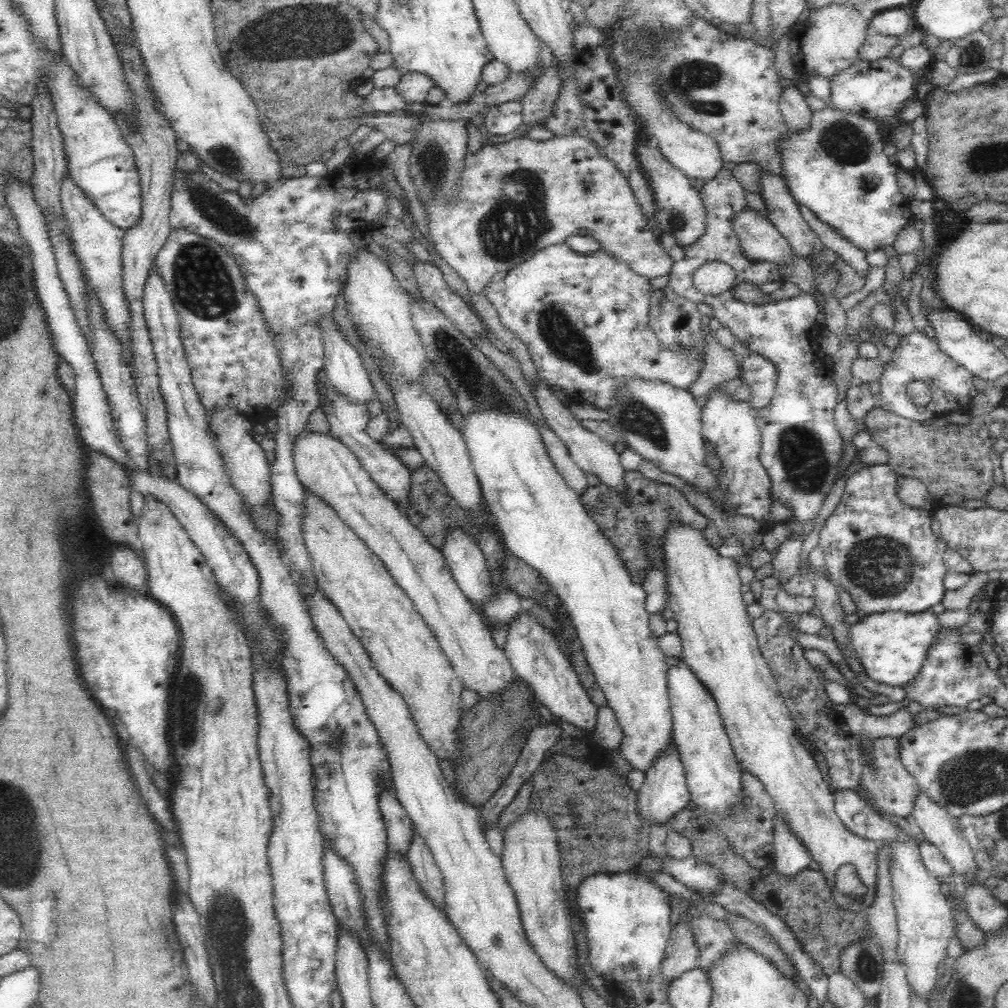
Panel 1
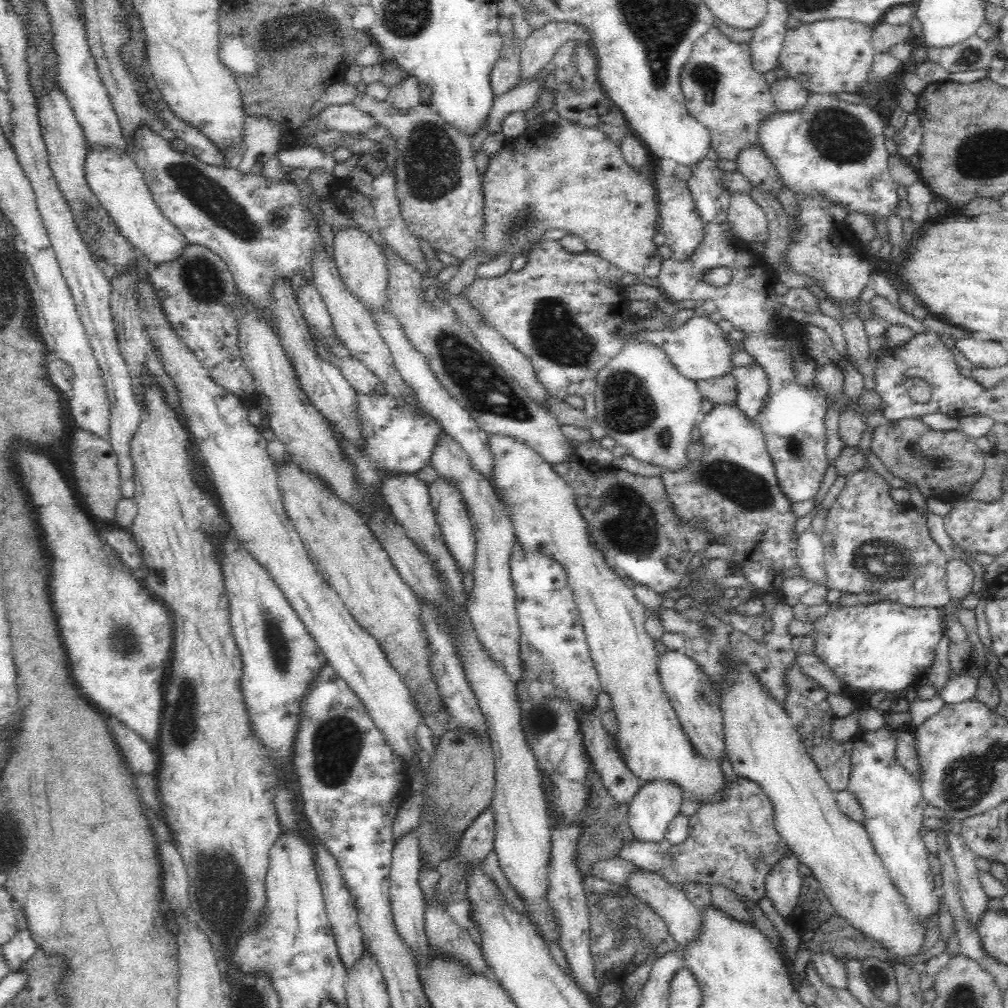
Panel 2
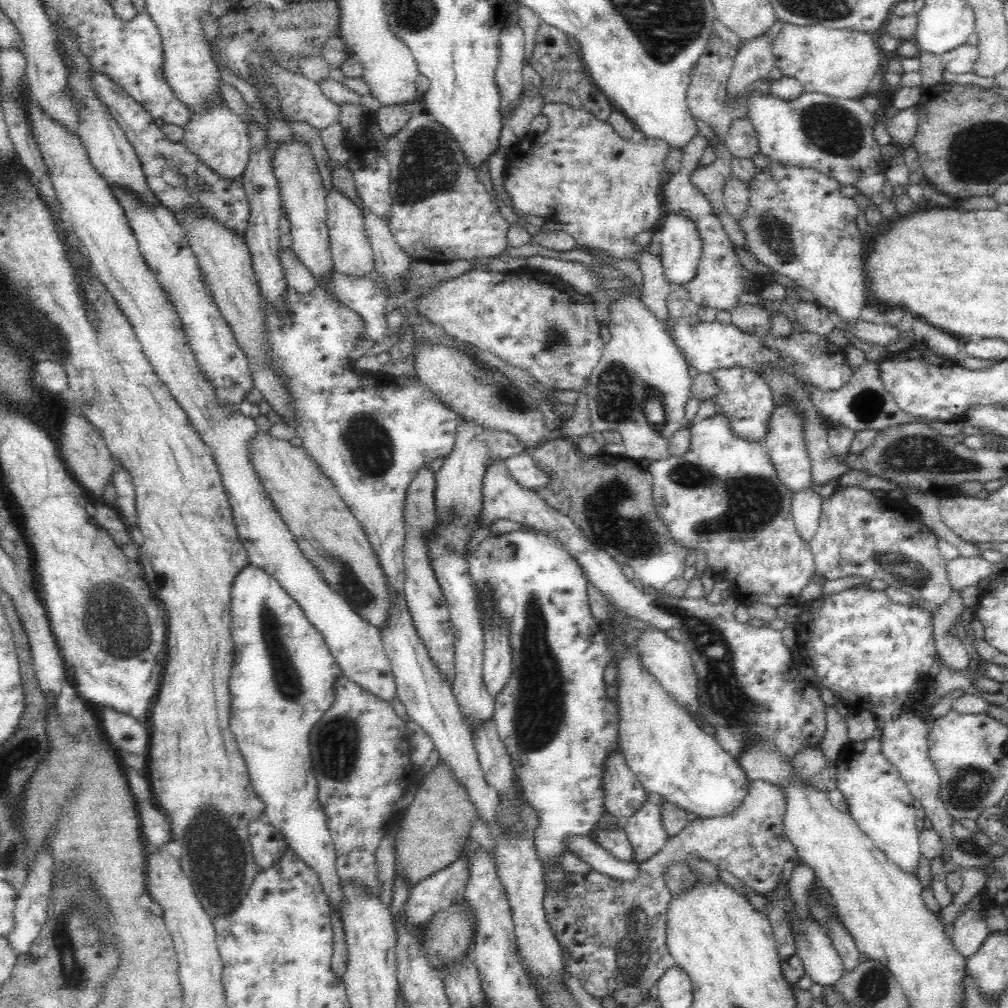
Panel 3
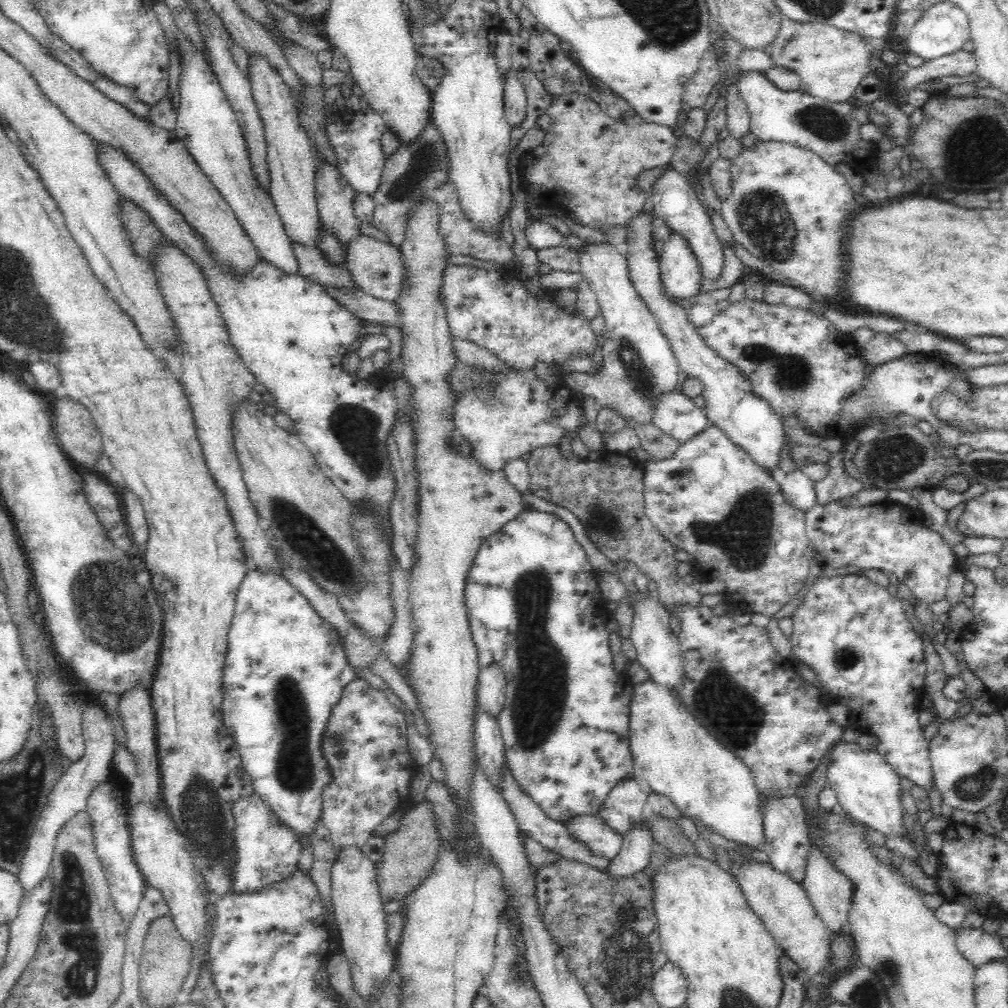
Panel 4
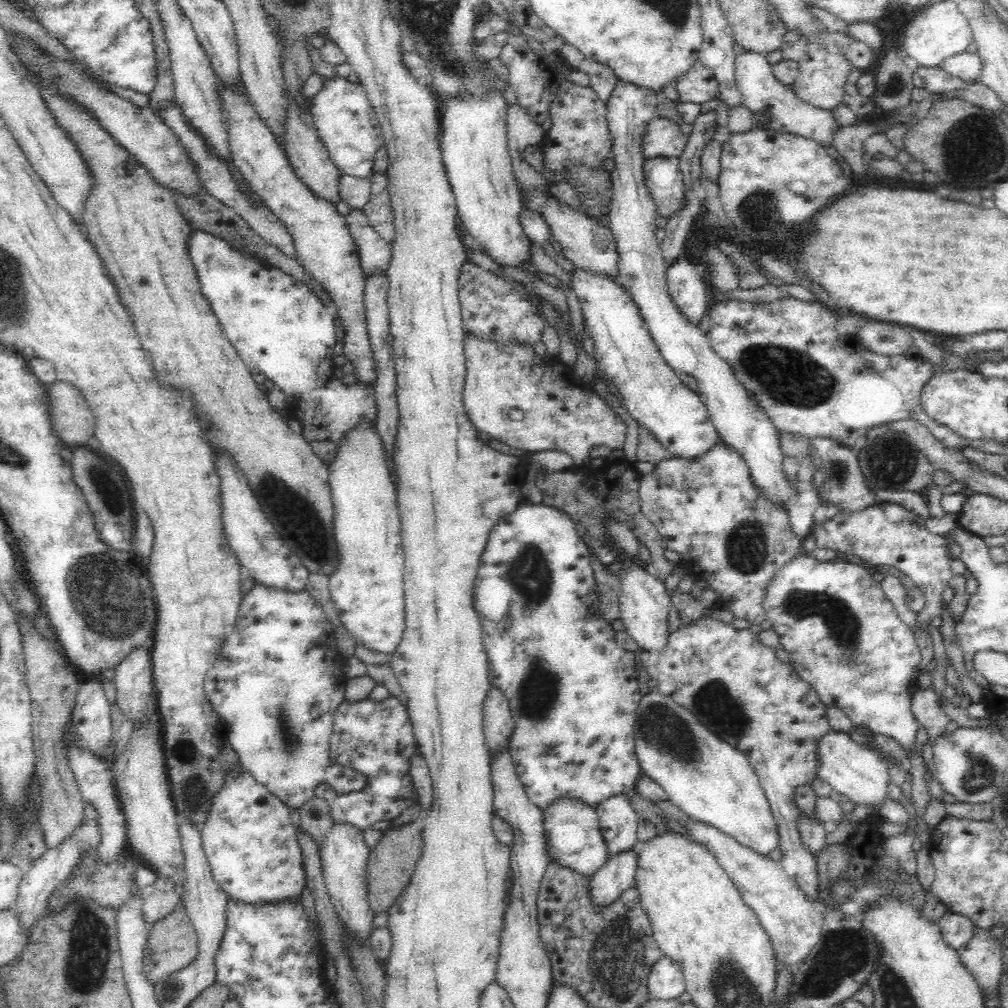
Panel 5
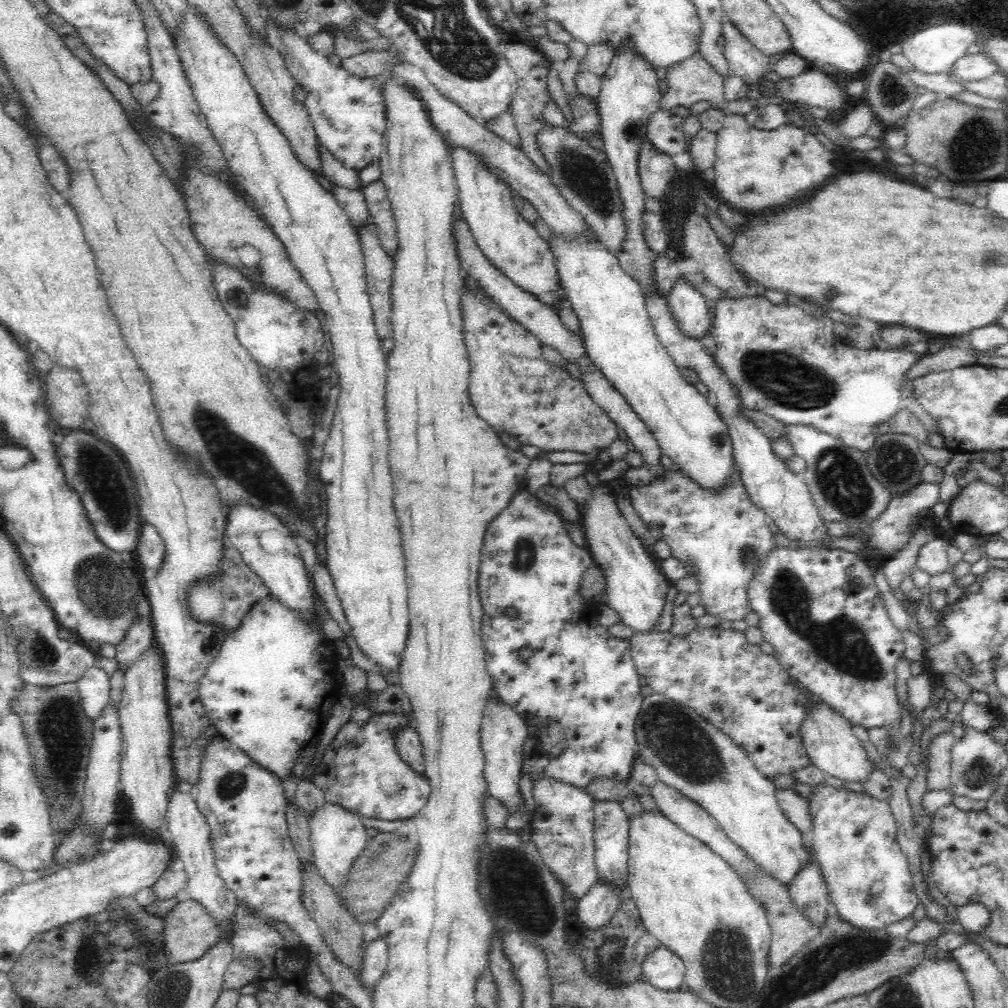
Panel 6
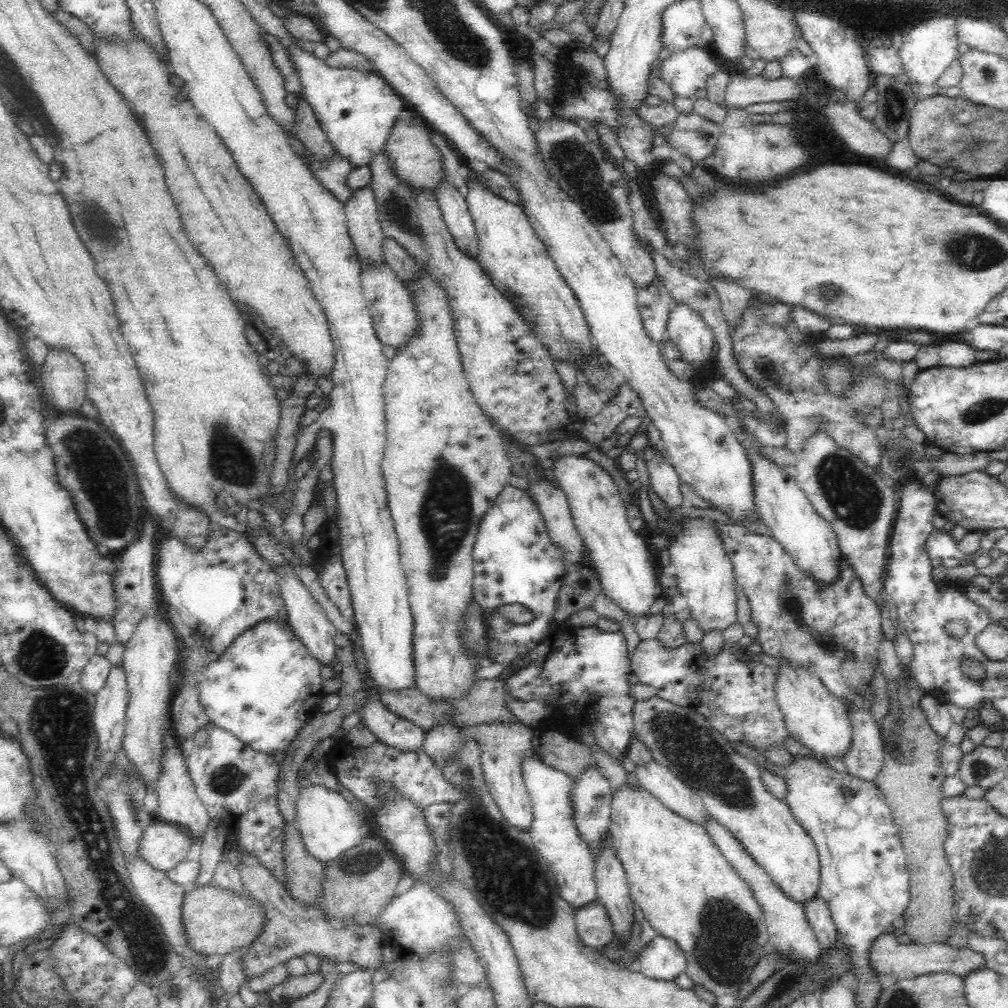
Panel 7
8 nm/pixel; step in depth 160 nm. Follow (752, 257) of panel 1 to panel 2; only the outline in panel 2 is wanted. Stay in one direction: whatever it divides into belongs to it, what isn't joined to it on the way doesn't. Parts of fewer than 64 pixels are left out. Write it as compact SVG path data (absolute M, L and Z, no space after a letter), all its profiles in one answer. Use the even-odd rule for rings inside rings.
M732 193L728 221L736 240L765 247L770 236L770 222L752 195Z

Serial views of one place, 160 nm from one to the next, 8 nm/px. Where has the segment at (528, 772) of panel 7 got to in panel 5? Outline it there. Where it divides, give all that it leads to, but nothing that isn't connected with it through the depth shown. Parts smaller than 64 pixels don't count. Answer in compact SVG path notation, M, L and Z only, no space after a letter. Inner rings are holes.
M560 797L544 810L543 819L547 852L557 864L567 866L568 869L576 870L585 876L591 876L608 860L610 854L595 807L584 803L582 799Z

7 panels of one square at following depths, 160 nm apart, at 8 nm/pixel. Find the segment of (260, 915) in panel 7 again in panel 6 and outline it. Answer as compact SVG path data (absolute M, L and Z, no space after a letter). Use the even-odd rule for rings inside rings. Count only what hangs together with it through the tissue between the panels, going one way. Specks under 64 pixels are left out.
M187 897L180 899L175 907L167 912L166 916L162 918L162 923L164 923L164 949L168 953L166 966L170 964L186 964L202 957L202 954L210 949L210 946L215 945L216 940L223 933L226 934L228 940L232 933L232 922L230 920L224 922L222 926L216 926L215 922L212 922L210 915L208 915L208 911L204 909L204 906L200 905L200 902L196 901L196 899Z

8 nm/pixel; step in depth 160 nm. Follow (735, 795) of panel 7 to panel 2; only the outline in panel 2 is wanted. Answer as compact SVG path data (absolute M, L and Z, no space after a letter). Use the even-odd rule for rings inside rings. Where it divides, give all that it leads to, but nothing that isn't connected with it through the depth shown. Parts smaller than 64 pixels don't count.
M488 434L488 447L492 453L492 476L488 476L496 496L500 499L504 512L511 518L516 542L528 552L542 553L556 559L566 573L568 587L574 595L590 658L600 679L601 690L607 692L612 701L612 710L618 721L618 746L626 755L626 767L642 781L663 778L677 784L683 792L694 792L696 799L702 802L720 800L727 789L724 788L724 774L721 764L703 758L688 741L679 719L671 706L660 680L658 672L659 657L656 651L656 639L645 629L647 608L638 602L635 592L620 576L608 566L600 549L591 542L588 523L581 515L576 504L576 493L572 487L546 462L540 454L530 448L523 440L513 436Z

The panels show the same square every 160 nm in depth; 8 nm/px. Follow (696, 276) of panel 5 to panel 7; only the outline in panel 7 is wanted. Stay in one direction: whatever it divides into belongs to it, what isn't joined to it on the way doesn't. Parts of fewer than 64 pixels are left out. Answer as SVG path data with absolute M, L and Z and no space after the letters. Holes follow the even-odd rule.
M683 302L672 304L667 320L669 340L682 354L682 361L692 360L702 366L714 354L714 335L702 316Z

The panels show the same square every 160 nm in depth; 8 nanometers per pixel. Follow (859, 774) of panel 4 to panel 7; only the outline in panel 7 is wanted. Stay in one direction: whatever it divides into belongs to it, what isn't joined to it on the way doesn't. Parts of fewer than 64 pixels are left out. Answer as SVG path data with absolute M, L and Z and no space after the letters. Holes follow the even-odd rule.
M784 662L784 666L778 670L775 684L776 701L780 705L781 713L784 714L786 729L790 731L792 738L821 758L844 760L852 748L852 725L849 714L845 704L827 690L816 672L800 665L788 666Z

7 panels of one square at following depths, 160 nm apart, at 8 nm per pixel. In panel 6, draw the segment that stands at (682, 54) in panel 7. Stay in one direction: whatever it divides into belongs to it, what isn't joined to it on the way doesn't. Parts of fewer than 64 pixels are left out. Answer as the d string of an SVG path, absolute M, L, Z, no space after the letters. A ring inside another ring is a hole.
M698 52L690 58L685 58L682 62L668 67L665 80L668 84L668 92L662 95L659 102L660 108L665 111L670 111L677 106L690 107L694 102L701 100L708 100L714 108L724 112L725 115L728 113L748 114L748 111L756 108L757 102L752 94L732 101L727 100L724 97L724 77L720 73L716 73L714 67Z

